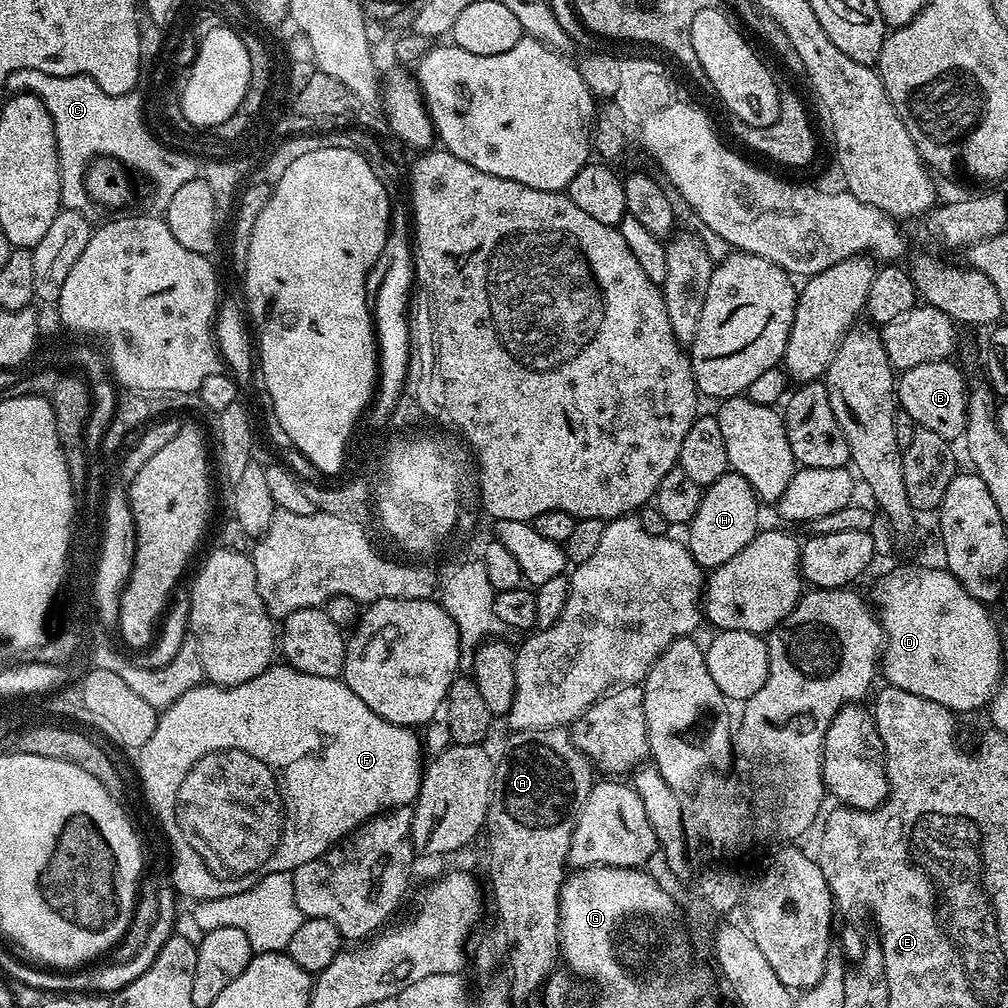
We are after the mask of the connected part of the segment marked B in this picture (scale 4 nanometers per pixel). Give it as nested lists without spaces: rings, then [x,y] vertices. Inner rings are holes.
[[[951,359],[935,360],[934,362],[922,362],[913,368],[903,369],[899,373],[896,382],[896,402],[899,411],[910,414],[910,418],[917,426],[926,430],[934,430],[934,434],[938,434],[943,440],[952,442],[963,437],[964,423],[966,422],[968,410],[968,389],[964,384],[964,376],[958,369],[952,365]]]

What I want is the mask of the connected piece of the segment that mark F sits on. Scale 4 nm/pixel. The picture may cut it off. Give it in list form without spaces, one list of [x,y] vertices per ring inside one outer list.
[[[283,662],[273,663],[271,668],[267,668],[262,674],[258,674],[258,678],[250,678],[250,682],[242,682],[233,688],[222,688],[219,684],[205,682],[194,690],[186,690],[186,694],[182,694],[182,698],[178,698],[178,702],[174,702],[170,707],[159,713],[154,726],[154,734],[150,734],[150,742],[146,742],[146,746],[138,749],[137,756],[140,757],[136,760],[136,768],[140,771],[140,784],[144,787],[144,796],[148,799],[149,806],[156,811],[156,816],[160,819],[161,826],[164,827],[164,836],[168,839],[169,846],[172,847],[172,877],[170,877],[172,887],[176,889],[181,897],[189,896],[192,902],[226,898],[230,894],[242,894],[253,888],[266,874],[295,872],[298,866],[302,866],[302,862],[310,862],[310,858],[318,858],[326,850],[330,850],[335,846],[343,836],[349,836],[357,826],[364,823],[365,820],[369,820],[370,817],[379,816],[380,813],[393,808],[403,808],[411,805],[420,793],[420,778],[423,776],[426,767],[425,757],[420,757],[420,740],[416,735],[417,733],[411,728],[403,728],[394,722],[386,722],[386,718],[378,718],[378,714],[374,714],[374,710],[370,710],[370,706],[366,706],[366,702],[362,702],[362,698],[358,698],[358,694],[354,694],[354,690],[350,690],[350,686],[346,686],[343,679],[318,678],[315,674],[302,674]]]

